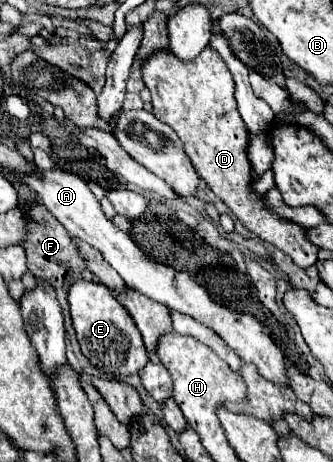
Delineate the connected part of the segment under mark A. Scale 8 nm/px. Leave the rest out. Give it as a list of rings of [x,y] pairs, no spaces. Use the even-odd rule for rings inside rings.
[[[37,169],[37,171],[41,173],[41,179],[39,177],[27,177],[27,175],[21,175],[21,173],[17,173],[17,175],[21,177],[23,183],[27,183],[39,195],[41,203],[63,223],[63,227],[69,231],[71,237],[81,239],[81,241],[89,243],[91,247],[99,249],[103,253],[105,261],[125,279],[125,283],[129,287],[137,289],[139,293],[143,293],[145,297],[149,297],[153,301],[163,303],[171,311],[179,311],[183,315],[193,317],[195,321],[201,321],[203,325],[209,325],[209,329],[213,329],[225,343],[229,343],[229,347],[245,363],[253,363],[265,379],[275,381],[275,385],[281,385],[281,387],[291,387],[289,377],[287,377],[285,355],[271,341],[271,337],[265,333],[265,327],[257,319],[253,319],[251,315],[235,313],[231,309],[217,305],[207,295],[207,291],[189,277],[189,273],[175,271],[167,265],[155,263],[149,257],[145,257],[145,253],[131,241],[131,237],[127,233],[123,233],[121,229],[117,229],[111,223],[111,219],[105,217],[99,201],[89,191],[85,181],[81,181],[77,175],[61,171],[61,169],[51,169],[51,171]]]

